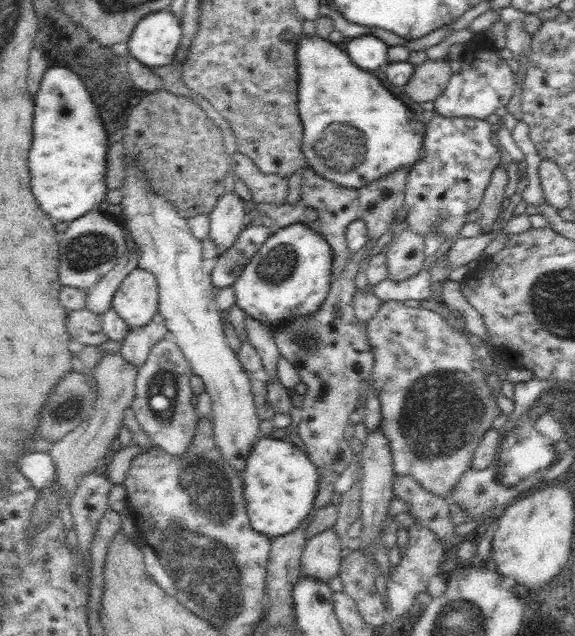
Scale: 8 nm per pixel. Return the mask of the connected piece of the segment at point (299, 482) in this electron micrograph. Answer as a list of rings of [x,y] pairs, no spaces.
[[[266,438],[256,439],[250,449],[243,470],[243,497],[247,504],[247,515],[252,528],[267,534],[271,540],[277,536],[285,535],[306,522],[310,509],[313,507],[317,495],[318,473],[314,463],[308,458],[306,452],[297,448],[297,442],[288,439]]]

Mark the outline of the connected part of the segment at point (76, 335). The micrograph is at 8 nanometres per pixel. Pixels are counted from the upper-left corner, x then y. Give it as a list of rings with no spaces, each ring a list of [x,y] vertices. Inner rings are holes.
[[[87,308],[68,312],[66,330],[72,341],[84,345],[101,346],[108,339],[101,327],[100,316]]]

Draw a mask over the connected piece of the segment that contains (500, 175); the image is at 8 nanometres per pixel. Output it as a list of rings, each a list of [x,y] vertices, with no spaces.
[[[498,165],[496,170],[493,170],[480,207],[477,209],[481,213],[481,218],[477,223],[481,228],[484,228],[482,233],[492,228],[499,221],[498,217],[504,207],[504,190],[506,190],[506,184],[508,184],[506,169]]]

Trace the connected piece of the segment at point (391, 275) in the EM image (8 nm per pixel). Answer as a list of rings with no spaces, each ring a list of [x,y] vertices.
[[[406,228],[393,230],[388,243],[387,278],[400,282],[416,276],[422,268],[424,255],[424,236]]]

